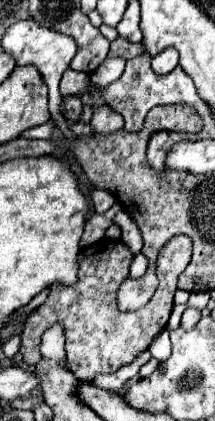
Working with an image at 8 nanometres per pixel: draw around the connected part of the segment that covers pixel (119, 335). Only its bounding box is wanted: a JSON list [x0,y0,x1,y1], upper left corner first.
[20,234,192,382]

